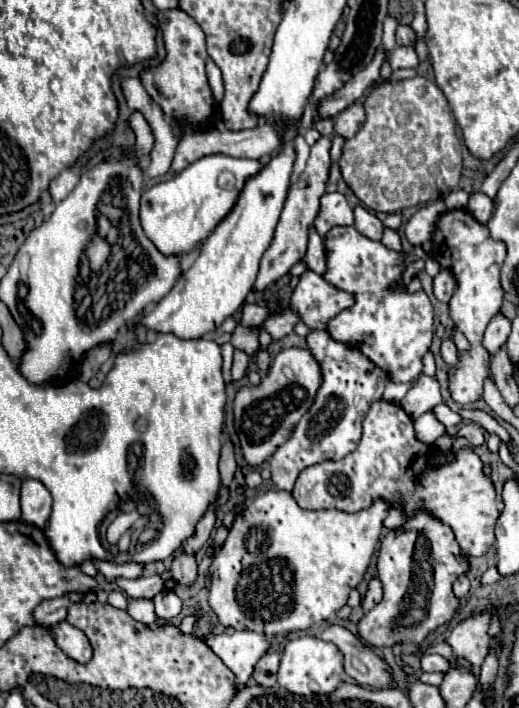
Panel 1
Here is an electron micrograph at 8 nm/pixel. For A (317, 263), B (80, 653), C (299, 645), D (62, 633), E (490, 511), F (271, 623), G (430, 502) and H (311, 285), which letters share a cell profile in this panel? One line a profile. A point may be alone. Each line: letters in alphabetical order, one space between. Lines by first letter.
A
B D
C
E G
F
H

